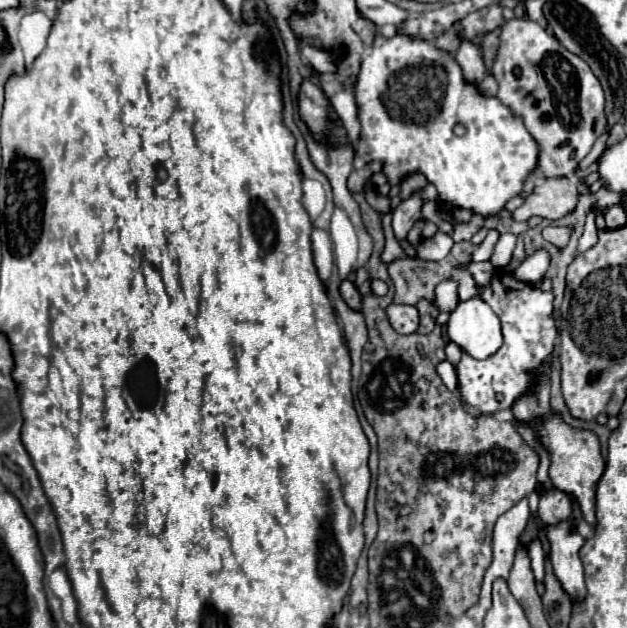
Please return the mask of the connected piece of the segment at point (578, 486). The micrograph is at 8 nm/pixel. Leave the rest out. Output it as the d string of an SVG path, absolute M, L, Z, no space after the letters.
M552 414L552 416L544 416L542 420L534 422L534 430L538 432L540 442L544 444L544 448L548 450L550 456L550 482L566 492L572 494L584 514L584 520L594 526L596 524L596 506L594 506L594 492L598 486L598 480L604 472L604 458L600 454L600 444L598 444L598 436L590 430L582 430L582 428L572 428L570 424L566 424L562 420L560 414Z

